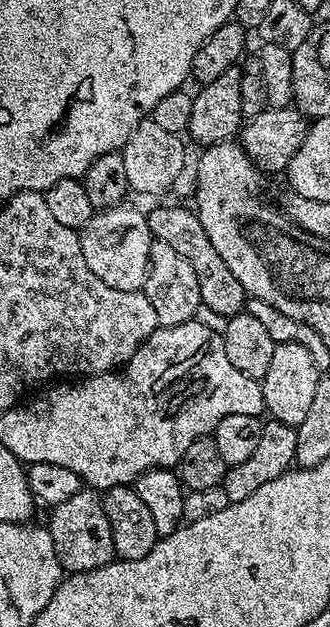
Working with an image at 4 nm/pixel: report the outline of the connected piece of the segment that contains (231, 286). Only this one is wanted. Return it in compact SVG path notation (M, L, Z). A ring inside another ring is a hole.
M155 206L151 211L146 211L145 221L148 235L156 242L169 244L169 248L173 248L173 252L177 252L179 259L185 263L193 279L198 301L200 298L213 313L223 314L222 316L237 314L244 309L245 291L241 288L239 281L229 272L229 268L225 268L213 244L209 244L205 232L199 227L198 216L194 209L185 210L181 206Z

